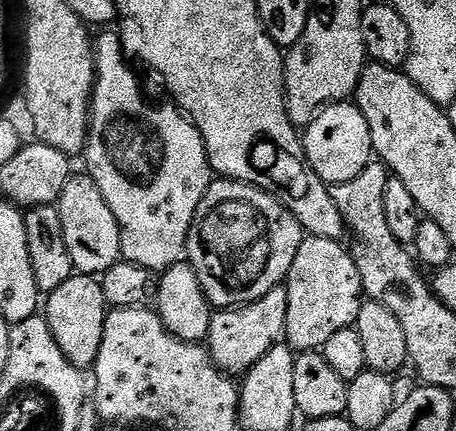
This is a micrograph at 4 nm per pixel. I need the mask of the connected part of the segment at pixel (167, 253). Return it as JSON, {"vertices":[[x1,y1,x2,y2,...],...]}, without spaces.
{"vertices":[[119,33,97,37,94,57,96,83,90,103,88,141,82,151,82,158,88,161,86,172,94,184,98,184,106,204,110,204,110,212,114,212,118,220,123,261,133,262,153,272,163,272,185,257,192,221,198,212,198,204,202,204,213,184,214,171,208,163,202,136,187,114,175,105,151,106,144,99,144,90,135,72,128,67,129,59,124,53]]}

